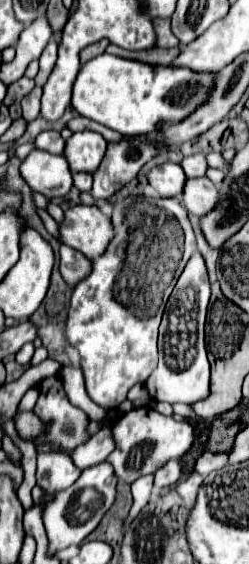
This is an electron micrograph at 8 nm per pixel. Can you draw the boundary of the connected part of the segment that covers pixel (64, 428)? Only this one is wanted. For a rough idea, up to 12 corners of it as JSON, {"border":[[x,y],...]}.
{"border":[[60,377],[38,385],[40,441],[72,451],[88,441],[88,415],[68,401]]}

